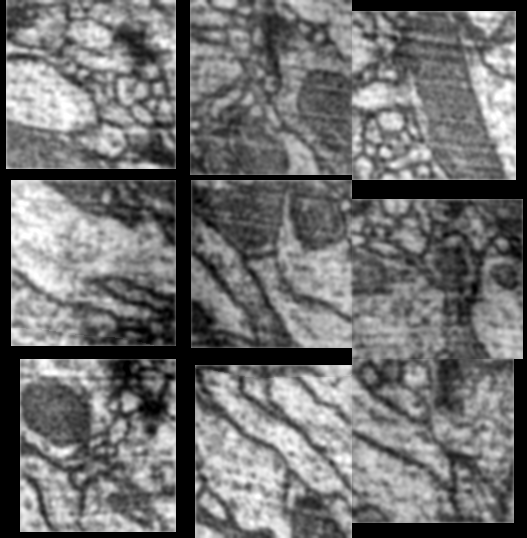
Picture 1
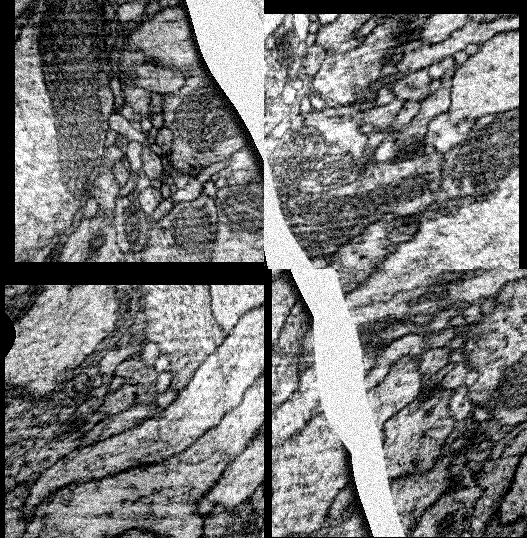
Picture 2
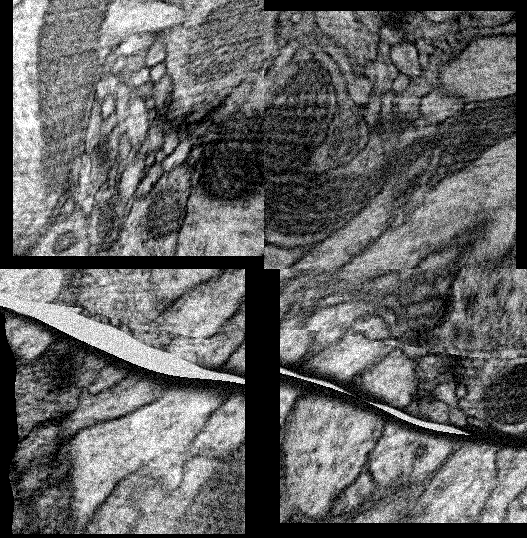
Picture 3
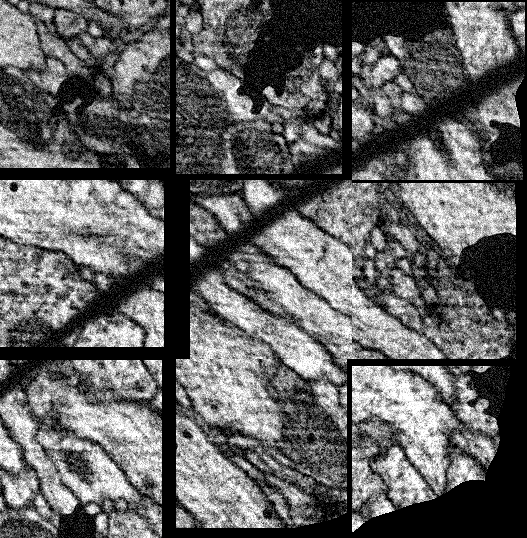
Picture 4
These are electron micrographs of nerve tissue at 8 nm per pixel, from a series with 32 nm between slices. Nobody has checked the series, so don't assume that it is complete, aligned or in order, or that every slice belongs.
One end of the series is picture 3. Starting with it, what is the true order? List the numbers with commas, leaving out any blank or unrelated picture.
3, 1, 2, 4

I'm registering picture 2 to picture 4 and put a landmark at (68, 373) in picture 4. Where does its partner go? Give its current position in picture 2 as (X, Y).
(455, 435)

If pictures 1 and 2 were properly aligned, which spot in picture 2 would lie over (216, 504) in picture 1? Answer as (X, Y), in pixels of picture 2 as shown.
(338, 501)

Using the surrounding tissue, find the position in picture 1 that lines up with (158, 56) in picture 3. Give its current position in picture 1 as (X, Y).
(370, 136)

